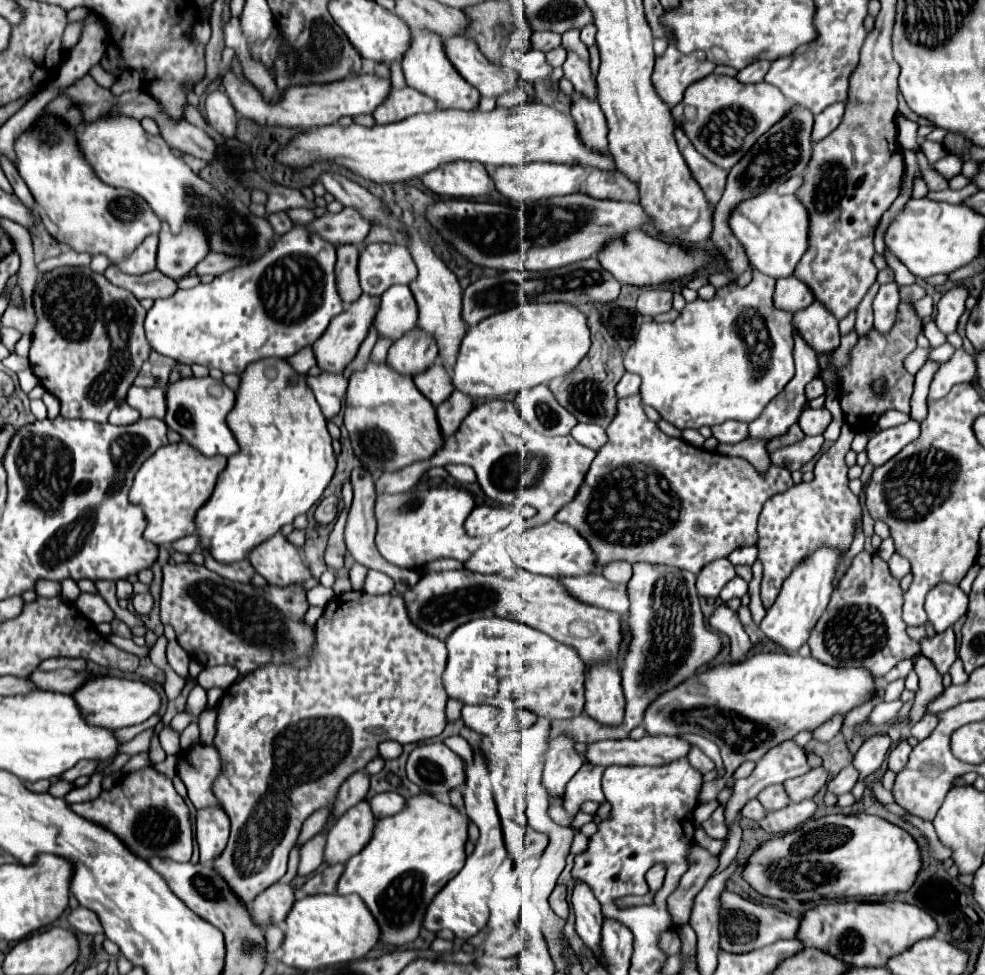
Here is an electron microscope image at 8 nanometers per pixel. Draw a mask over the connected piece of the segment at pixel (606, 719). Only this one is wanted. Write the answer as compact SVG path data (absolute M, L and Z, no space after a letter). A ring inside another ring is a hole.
M600 662L586 672L586 706L584 712L598 724L614 728L624 718L624 694L616 662Z

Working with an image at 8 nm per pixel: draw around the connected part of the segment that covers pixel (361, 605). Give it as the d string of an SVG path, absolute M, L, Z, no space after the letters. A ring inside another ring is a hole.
M350 590L340 596L334 596L326 604L322 618L316 622L316 652L314 652L308 668L304 668L304 670L296 670L290 666L258 668L256 672L244 676L240 682L234 682L222 694L222 698L216 706L218 716L216 716L216 736L214 736L214 746L218 748L218 754L222 756L222 774L218 776L218 780L214 780L214 796L218 796L218 802L226 810L226 814L232 822L232 830L230 830L230 840L228 840L226 848L222 850L222 856L218 856L218 862L214 862L212 868L226 880L226 884L230 884L230 888L234 888L234 892L238 892L238 896L242 896L242 900L246 900L246 906L250 906L254 902L254 896L258 896L262 890L266 890L268 886L272 886L286 874L288 852L294 848L294 842L300 834L302 822L318 808L330 808L330 810L334 808L338 788L346 780L346 776L350 776L352 772L364 770L364 766L370 760L380 758L380 754L378 754L380 742L396 740L400 744L412 744L412 742L424 742L424 740L430 740L430 738L436 738L442 734L442 730L448 724L446 722L448 696L446 696L446 690L442 690L442 672L446 668L446 658L448 658L446 644L438 638L424 634L410 622L404 600L400 596L392 596L392 594L370 596L366 592Z

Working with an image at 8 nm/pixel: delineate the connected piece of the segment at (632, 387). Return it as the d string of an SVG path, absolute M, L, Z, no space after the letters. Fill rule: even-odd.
M626 372L622 376L622 380L618 382L618 386L616 386L616 396L626 398L626 396L634 396L638 392L640 392L640 378L636 374Z

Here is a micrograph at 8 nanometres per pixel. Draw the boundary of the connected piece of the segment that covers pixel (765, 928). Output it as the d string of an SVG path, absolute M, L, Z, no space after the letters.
M722 892L720 908L722 908L722 912L720 912L720 948L724 952L744 954L744 952L764 948L776 940L794 938L796 930L800 926L798 918L794 918L778 908L760 906L760 904L750 902L750 900L744 900L734 892Z

